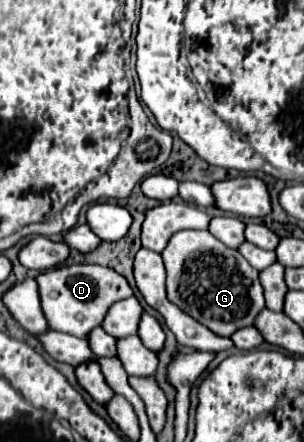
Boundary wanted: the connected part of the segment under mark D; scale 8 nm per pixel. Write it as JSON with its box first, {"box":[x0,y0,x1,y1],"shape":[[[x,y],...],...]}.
{"box":[36,265,132,339],"shape":[[[60,265],[54,269],[48,269],[46,273],[40,273],[36,277],[38,283],[38,293],[40,293],[40,303],[42,303],[42,313],[48,321],[48,327],[60,333],[76,335],[80,339],[88,337],[88,331],[92,327],[100,325],[100,319],[104,319],[104,311],[114,301],[126,299],[132,295],[130,285],[126,279],[102,265]]]}

